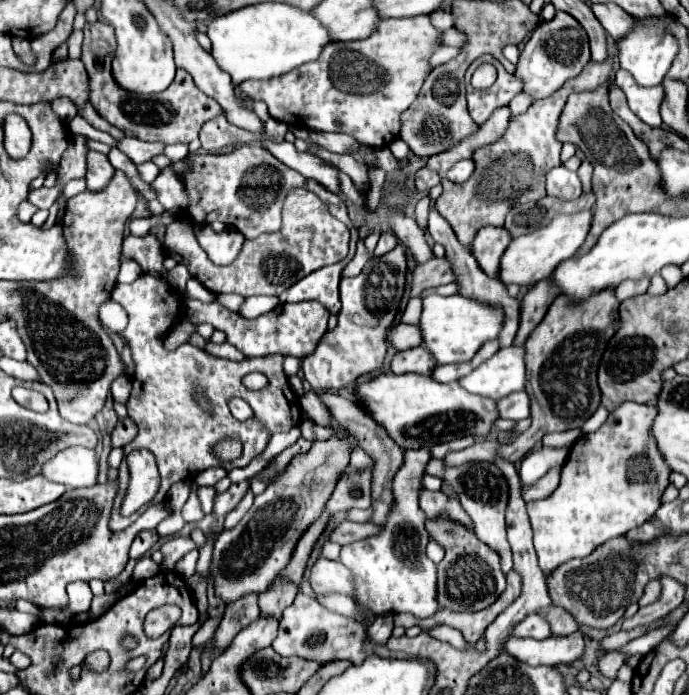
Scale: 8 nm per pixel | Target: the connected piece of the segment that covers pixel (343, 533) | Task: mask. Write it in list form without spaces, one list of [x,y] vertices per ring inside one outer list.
[[[344,521],[332,531],[330,541],[340,543],[340,545],[350,545],[354,541],[362,541],[366,537],[372,537],[372,535],[376,535],[380,531],[382,531],[382,527],[378,527],[374,523],[350,523],[350,521]]]

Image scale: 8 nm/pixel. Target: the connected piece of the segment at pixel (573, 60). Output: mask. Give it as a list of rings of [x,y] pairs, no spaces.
[[[556,11],[554,19],[540,23],[526,41],[514,75],[524,83],[522,93],[526,93],[532,101],[536,101],[550,97],[566,81],[578,77],[588,61],[590,61],[590,45],[586,31],[582,29],[582,25],[578,25],[574,17],[570,17],[564,11]]]

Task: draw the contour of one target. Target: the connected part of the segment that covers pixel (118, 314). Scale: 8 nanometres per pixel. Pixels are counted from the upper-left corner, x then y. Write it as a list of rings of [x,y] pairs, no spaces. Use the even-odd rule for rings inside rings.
[[[108,299],[100,305],[100,321],[112,333],[120,333],[128,323],[128,315],[120,303],[116,303],[114,299]]]

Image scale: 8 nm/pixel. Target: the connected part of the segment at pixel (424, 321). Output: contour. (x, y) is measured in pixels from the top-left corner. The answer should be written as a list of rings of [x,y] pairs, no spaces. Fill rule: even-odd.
[[[428,295],[424,297],[424,309],[420,317],[420,329],[424,345],[436,357],[438,363],[470,361],[486,341],[494,341],[500,335],[504,323],[504,309],[500,305],[482,303],[466,295]]]

